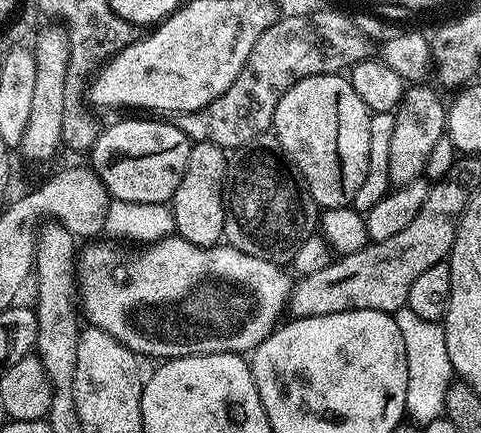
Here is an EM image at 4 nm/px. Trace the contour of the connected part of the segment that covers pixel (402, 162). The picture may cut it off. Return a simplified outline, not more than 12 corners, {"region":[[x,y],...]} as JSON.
{"region":[[411,86],[394,109],[392,185],[427,171],[444,139],[445,101]]}

